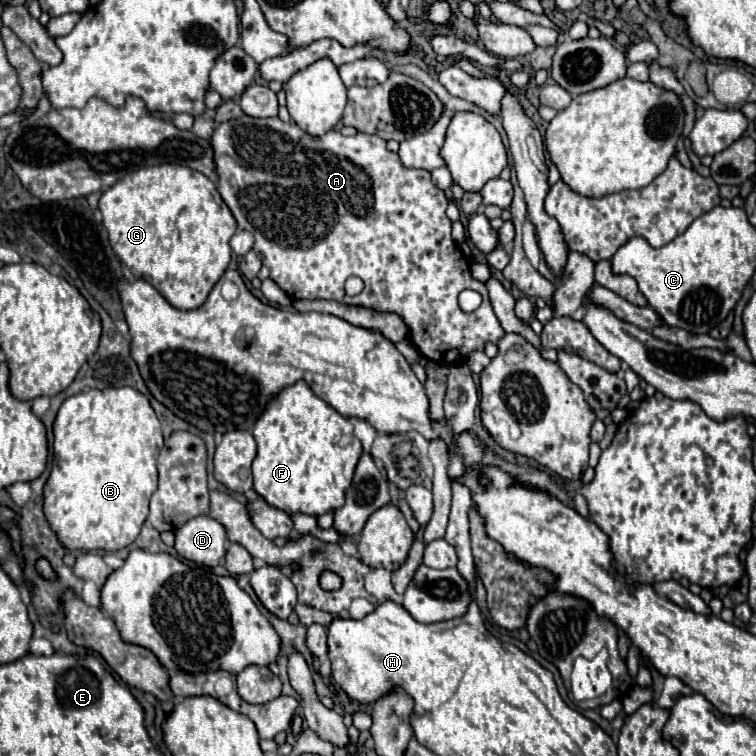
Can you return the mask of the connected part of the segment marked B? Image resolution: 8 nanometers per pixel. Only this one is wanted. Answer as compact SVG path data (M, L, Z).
M130 388L84 390L66 398L56 414L54 426L54 466L44 484L44 516L66 550L106 550L116 552L136 540L148 516L148 500L156 490L156 456L164 446L160 420L148 398Z

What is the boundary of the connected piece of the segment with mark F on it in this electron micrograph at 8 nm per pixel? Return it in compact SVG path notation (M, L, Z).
M304 380L292 386L284 386L284 390L268 400L264 414L260 414L252 428L252 434L258 444L258 454L252 462L254 490L270 506L290 514L304 512L310 516L320 516L344 504L344 492L352 482L354 468L362 454L362 444L354 436L354 426L350 424L350 420L336 412L332 406L328 406L322 398L318 398Z

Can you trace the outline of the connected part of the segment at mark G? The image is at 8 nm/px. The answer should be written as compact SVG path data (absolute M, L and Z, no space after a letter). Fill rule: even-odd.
M176 164L134 170L100 196L98 208L118 260L134 274L134 278L152 284L178 310L194 310L202 306L230 264L232 250L228 242L236 232L236 220L218 194L216 184L198 170Z

